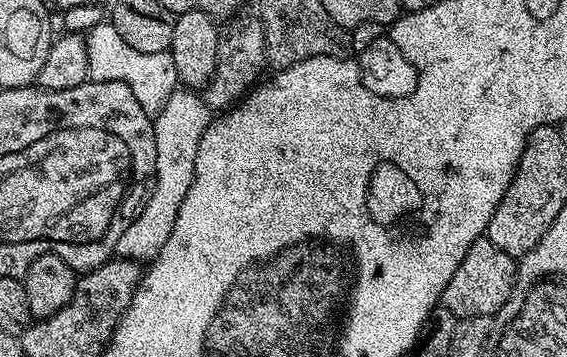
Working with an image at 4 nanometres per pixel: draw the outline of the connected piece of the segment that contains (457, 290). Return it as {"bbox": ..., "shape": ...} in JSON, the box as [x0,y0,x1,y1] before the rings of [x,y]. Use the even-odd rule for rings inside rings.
{"bbox":[440,236,517,319],"shape":[[[488,236],[478,237],[475,243],[471,243],[467,255],[463,255],[463,263],[459,263],[455,275],[451,275],[451,283],[447,283],[440,304],[447,306],[459,319],[495,314],[503,303],[507,303],[516,278],[517,261],[507,255],[507,251],[499,251]]]}

